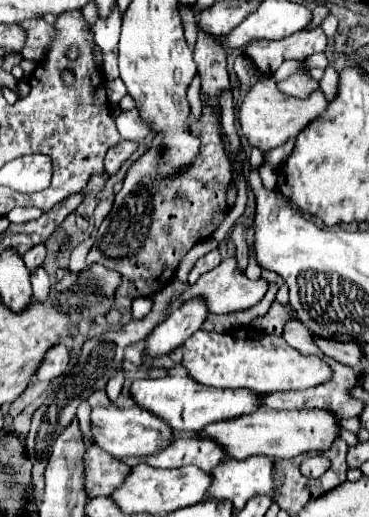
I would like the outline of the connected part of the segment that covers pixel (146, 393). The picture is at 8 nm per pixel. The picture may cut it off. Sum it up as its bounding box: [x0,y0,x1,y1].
[131,377,259,433]

